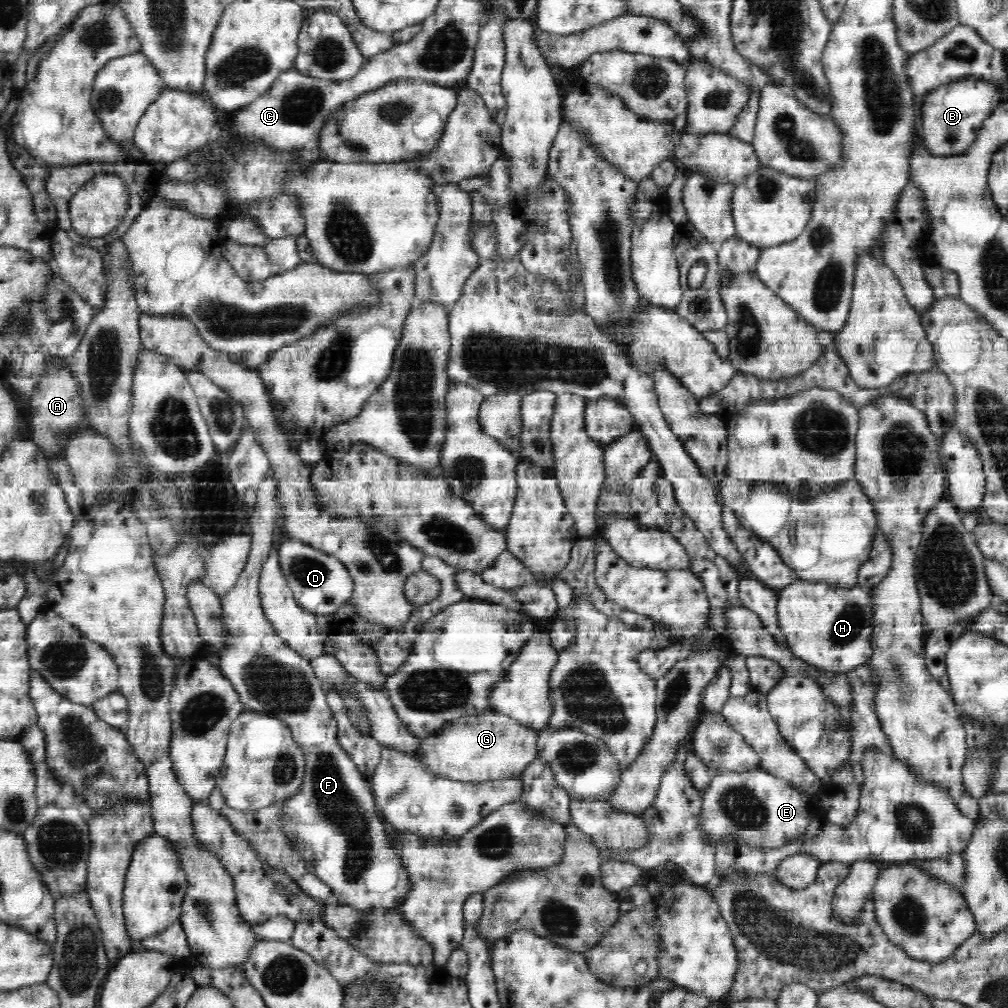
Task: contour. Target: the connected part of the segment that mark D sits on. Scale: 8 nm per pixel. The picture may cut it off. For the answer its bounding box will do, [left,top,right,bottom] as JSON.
[276,540,354,621]

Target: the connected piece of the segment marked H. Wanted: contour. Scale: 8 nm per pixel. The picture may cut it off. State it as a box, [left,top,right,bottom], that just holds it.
[777,580,874,673]

